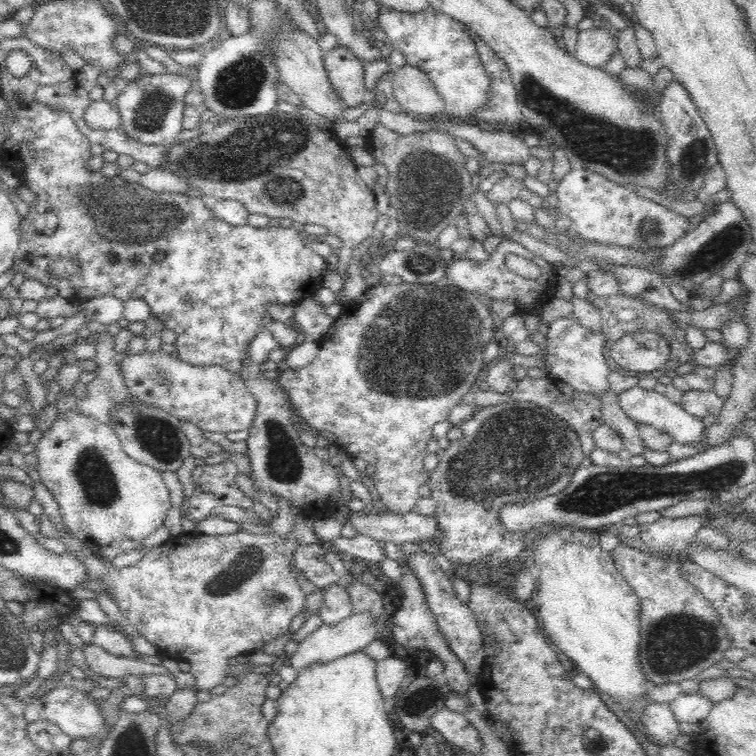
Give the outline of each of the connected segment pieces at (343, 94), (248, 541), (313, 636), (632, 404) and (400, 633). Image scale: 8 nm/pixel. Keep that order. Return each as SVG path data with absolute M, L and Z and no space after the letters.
M346 47L325 52L323 63L332 89L345 108L358 108L373 98L366 89L363 62Z
M34 481L31 487L34 491L36 502L40 502L44 513L49 516L50 521L55 526L57 530L56 536L65 544L66 553L68 553L68 555L74 555L74 557L80 559L80 561L84 561L84 565L86 565L86 569L88 569L89 579L92 579L92 581L104 581L108 595L112 597L112 600L118 606L120 612L128 618L128 622L133 624L134 628L136 628L152 646L155 646L163 656L172 658L178 662L185 661L190 664L190 674L194 676L195 686L198 690L214 690L219 683L222 683L226 677L226 670L228 670L229 666L228 660L230 660L230 658L234 658L235 656L241 660L246 659L246 652L260 650L266 643L274 640L274 638L278 638L278 636L289 632L288 628L290 628L290 622L292 622L292 619L298 616L304 608L307 596L301 590L296 573L292 570L290 559L286 556L286 550L284 549L285 540L276 535L273 530L270 531L270 533L264 534L250 534L245 530L223 535L182 533L176 537L170 537L165 543L159 546L152 547L151 549L146 548L143 557L135 565L117 569L112 563L105 565L104 557L96 554L84 540L80 540L67 532L67 528L65 528L65 524L63 524L63 518L61 518L58 503L55 502L51 493L48 492L48 489L42 483Z
M351 613L344 620L334 626L321 625L317 630L311 632L295 650L289 659L292 668L300 672L305 668L311 667L314 663L330 662L352 654L352 652L362 651L376 638L376 626L372 614L370 613Z
M639 387L630 388L622 392L618 397L620 408L624 414L634 422L643 422L648 426L654 426L664 434L668 434L673 442L686 444L687 446L697 446L699 453L712 448L704 441L704 430L706 426L702 423L702 418L688 414L679 404L674 404L667 396L652 390L644 390Z
M400 557L397 562L402 568L402 576L398 582L402 590L402 596L396 605L398 606L398 612L396 612L396 616L394 616L394 626L392 626L392 630L394 630L394 632L392 632L392 634L394 634L394 640L396 640L398 644L406 646L406 648L416 648L416 650L423 648L423 650L428 650L429 654L433 654L436 659L441 660L445 666L443 673L449 682L450 688L458 691L463 697L463 694L466 694L466 689L475 687L474 682L469 678L465 666L450 650L444 635L440 634L438 623L433 612L429 609L418 577L408 569L406 563L402 563Z

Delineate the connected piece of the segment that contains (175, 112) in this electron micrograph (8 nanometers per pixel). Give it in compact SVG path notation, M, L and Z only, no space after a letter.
M178 73L141 75L129 81L114 101L120 115L120 129L142 144L166 147L176 144L183 130L184 100L190 88L190 79Z

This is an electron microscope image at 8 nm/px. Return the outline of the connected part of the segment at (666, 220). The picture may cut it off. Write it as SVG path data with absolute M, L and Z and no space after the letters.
M572 169L557 185L557 191L552 192L559 198L557 208L572 220L572 227L579 238L600 244L617 244L634 250L652 250L666 248L682 238L690 229L693 222L683 215L668 209L647 198L636 195L630 187L619 185L608 180L605 176L588 169Z

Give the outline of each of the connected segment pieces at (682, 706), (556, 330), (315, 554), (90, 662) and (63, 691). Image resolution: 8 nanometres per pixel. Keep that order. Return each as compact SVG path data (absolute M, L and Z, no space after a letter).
M684 694L669 702L669 707L678 722L688 724L703 724L708 713L714 706L707 698L700 694Z
M566 316L550 322L545 351L549 364L550 377L567 383L573 390L583 393L603 393L611 390L609 384L609 366L604 357L606 338L604 334L591 332L584 328L575 317Z
M320 542L310 546L298 544L291 562L318 589L337 584L346 574L341 557Z
M92 642L84 644L82 650L88 671L104 678L122 679L130 674L145 676L169 673L163 665L147 663L138 658L114 656Z
M72 687L54 688L43 697L34 696L26 707L24 716L28 723L38 720L47 720L56 723L66 735L72 739L90 738L105 739L112 724L106 724L103 714L90 698L89 693Z

